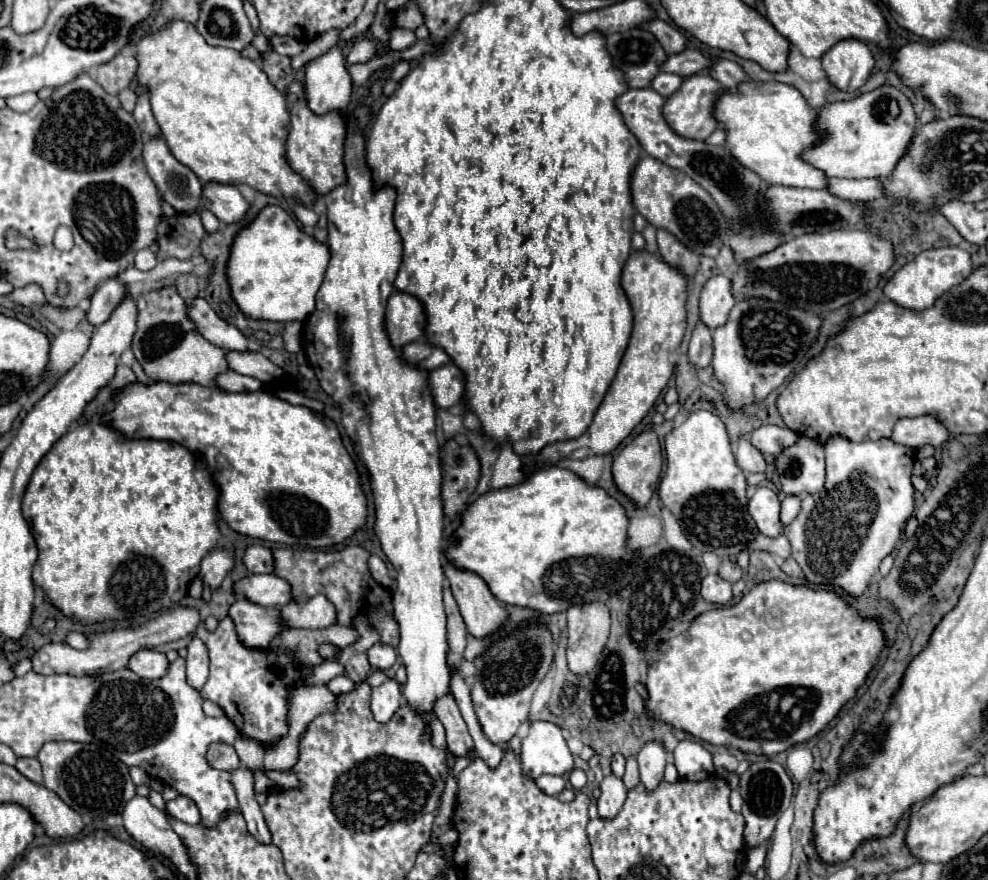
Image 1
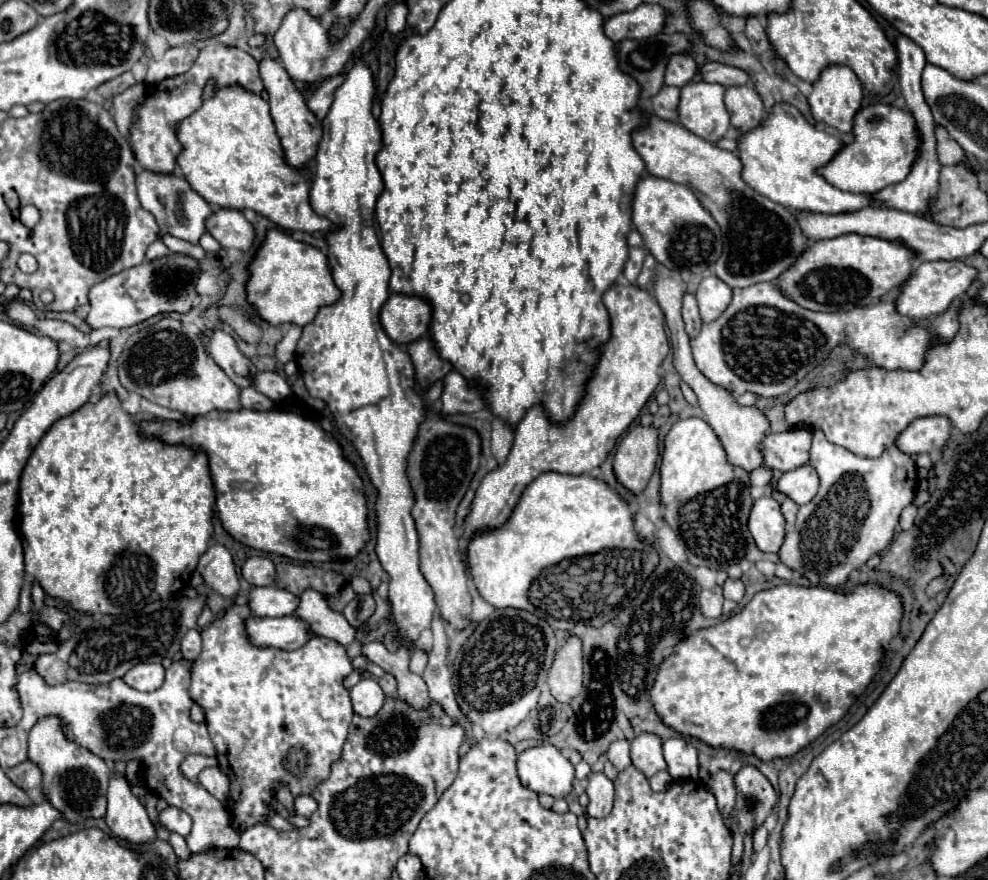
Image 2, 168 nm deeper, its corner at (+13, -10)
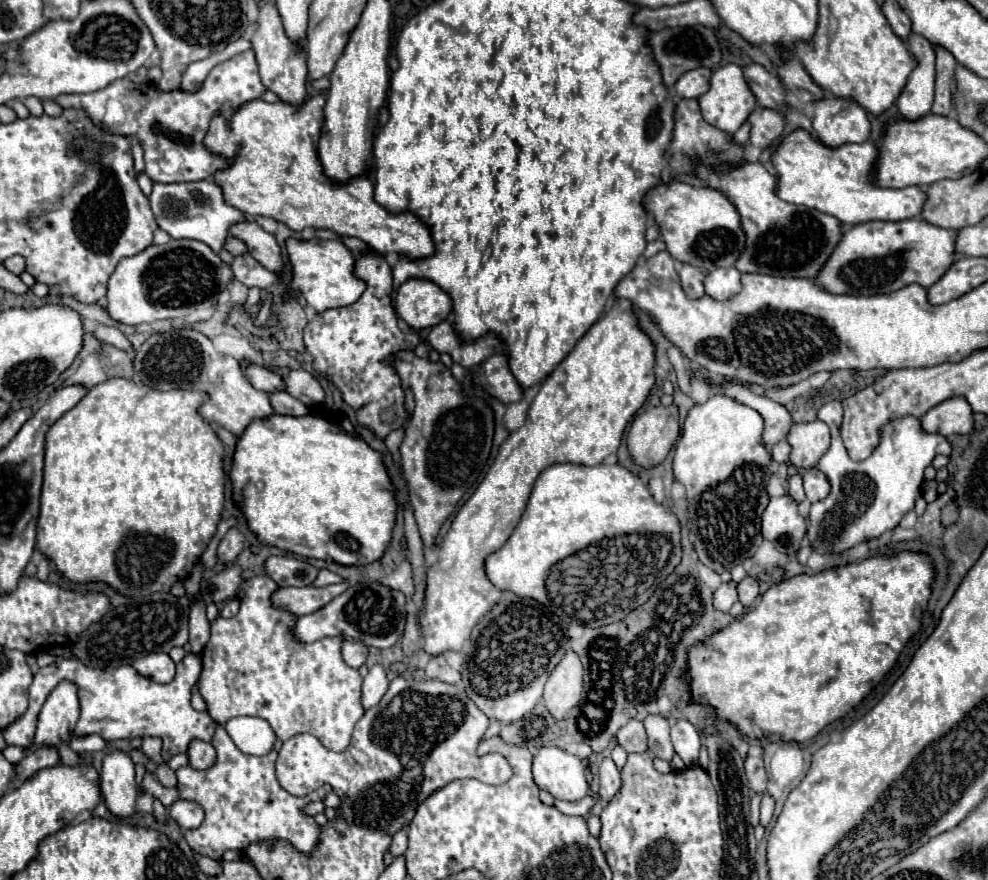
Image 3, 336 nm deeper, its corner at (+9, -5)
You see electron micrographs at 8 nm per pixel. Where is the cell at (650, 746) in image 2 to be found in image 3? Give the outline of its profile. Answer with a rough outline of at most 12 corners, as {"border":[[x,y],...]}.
{"border":[[648,716],[648,752],[670,762],[670,722],[662,716]]}

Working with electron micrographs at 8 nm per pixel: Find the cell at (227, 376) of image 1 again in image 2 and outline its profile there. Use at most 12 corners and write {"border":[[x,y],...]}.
{"border":[[254,387],[240,393],[244,409],[270,411],[276,403]]}

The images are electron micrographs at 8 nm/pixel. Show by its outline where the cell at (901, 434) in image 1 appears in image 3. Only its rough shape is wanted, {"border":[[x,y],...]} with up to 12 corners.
{"border":[[950,398],[922,418],[926,434],[968,434],[972,410]]}

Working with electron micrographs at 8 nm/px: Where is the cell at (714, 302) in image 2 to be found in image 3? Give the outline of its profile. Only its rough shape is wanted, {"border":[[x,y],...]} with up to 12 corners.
{"border":[[716,268],[704,280],[706,294],[720,302],[742,288],[736,268]]}

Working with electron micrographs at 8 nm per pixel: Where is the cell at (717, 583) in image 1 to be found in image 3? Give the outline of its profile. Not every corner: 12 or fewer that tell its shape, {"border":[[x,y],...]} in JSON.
{"border":[[736,582],[714,590],[712,602],[720,612],[728,612],[736,600]]}

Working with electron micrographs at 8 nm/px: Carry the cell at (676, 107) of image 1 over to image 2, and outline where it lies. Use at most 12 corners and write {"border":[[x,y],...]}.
{"border":[[682,87],[678,123],[716,143],[730,129],[726,87]]}

